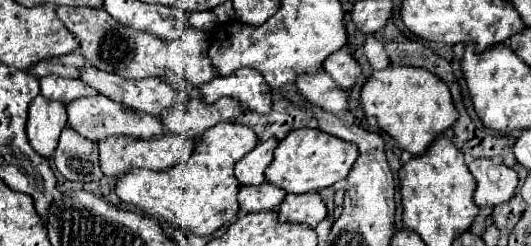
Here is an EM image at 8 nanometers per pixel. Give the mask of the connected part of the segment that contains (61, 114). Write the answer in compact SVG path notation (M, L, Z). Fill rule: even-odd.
M42 94L36 96L28 110L28 140L30 146L44 158L50 158L56 150L60 130L66 126L66 108L60 102L48 100Z

